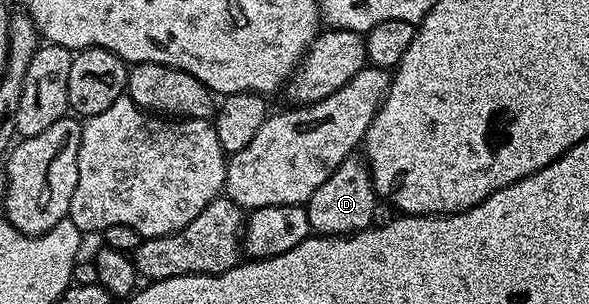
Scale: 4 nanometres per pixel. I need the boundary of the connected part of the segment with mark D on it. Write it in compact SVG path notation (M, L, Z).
M352 154L343 160L341 166L337 166L337 170L329 174L329 178L325 178L325 182L321 182L321 186L317 186L317 190L313 190L313 194L307 200L305 207L312 233L321 236L349 236L352 232L362 232L364 228L372 227L373 208L377 201L375 187L366 159L359 157L358 160L357 157L358 155Z

